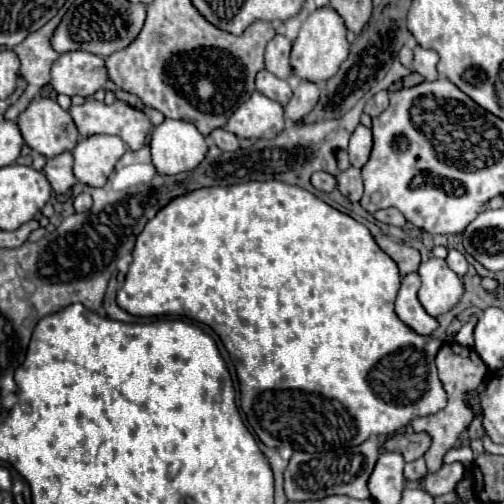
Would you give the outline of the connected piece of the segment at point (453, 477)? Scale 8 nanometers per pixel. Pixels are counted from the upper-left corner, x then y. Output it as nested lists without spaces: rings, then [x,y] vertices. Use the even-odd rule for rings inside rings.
[[[455,462],[455,464],[447,464],[441,470],[437,470],[435,474],[427,474],[423,488],[431,494],[431,496],[443,496],[447,492],[455,490],[455,484],[463,478],[465,468],[463,464]]]

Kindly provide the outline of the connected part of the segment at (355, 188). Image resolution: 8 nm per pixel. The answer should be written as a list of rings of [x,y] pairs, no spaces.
[[[349,168],[337,176],[339,190],[343,196],[347,196],[351,202],[359,202],[363,196],[363,180],[361,180],[361,170],[359,168]]]

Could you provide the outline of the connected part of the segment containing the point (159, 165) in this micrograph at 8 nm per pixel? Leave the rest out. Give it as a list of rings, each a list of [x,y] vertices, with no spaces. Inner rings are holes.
[[[165,118],[151,134],[151,158],[159,174],[181,174],[203,162],[209,146],[191,122]]]

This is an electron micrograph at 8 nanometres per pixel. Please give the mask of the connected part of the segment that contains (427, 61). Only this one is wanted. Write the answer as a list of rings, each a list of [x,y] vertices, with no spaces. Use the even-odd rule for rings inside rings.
[[[421,46],[413,48],[413,70],[419,72],[425,80],[437,80],[437,60],[439,56],[433,50],[425,50]]]

